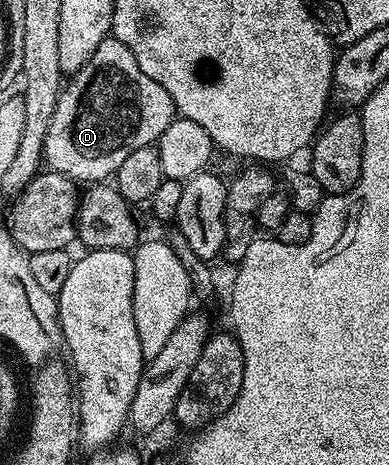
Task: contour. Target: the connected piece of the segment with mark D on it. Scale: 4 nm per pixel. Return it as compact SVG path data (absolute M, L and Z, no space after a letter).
M107 38L96 46L96 54L65 81L58 94L56 114L52 114L44 138L45 167L75 182L105 181L117 173L120 162L132 150L157 142L174 119L176 109L168 90L140 70L124 42Z

